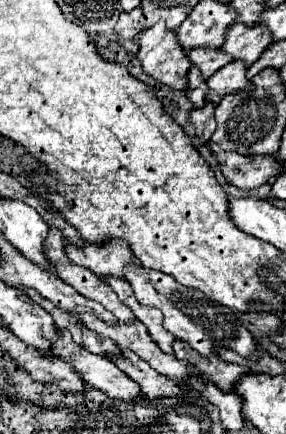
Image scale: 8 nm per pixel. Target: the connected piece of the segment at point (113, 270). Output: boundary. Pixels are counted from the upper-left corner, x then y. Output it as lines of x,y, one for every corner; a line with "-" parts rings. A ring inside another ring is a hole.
65,240
65,254
67,258
77,264
85,266
91,272
99,276
123,276
123,266
133,262
133,252
129,244
123,240
107,240
105,244
89,244
85,246
75,246

